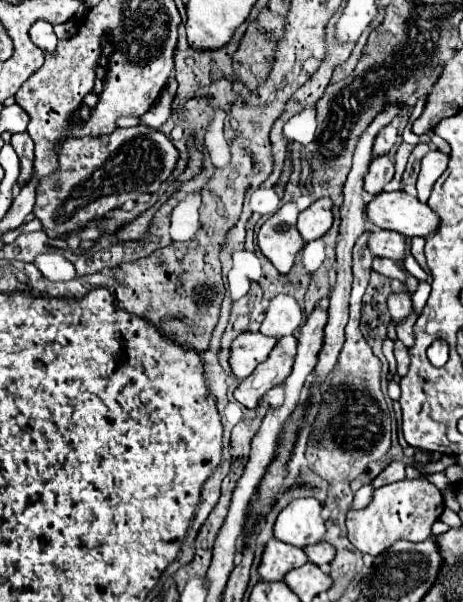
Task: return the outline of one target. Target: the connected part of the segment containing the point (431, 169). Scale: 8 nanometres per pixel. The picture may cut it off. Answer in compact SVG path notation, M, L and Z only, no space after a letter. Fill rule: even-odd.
M431 148L431 152L427 156L423 156L421 160L421 170L419 170L419 178L417 178L417 198L421 202L427 202L433 190L433 184L437 182L437 178L445 172L447 168L447 156L435 148Z

